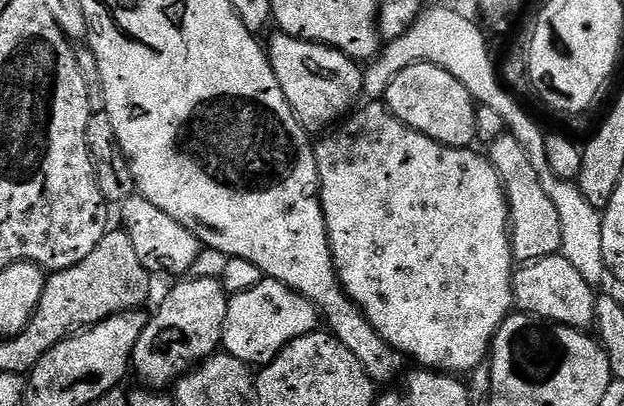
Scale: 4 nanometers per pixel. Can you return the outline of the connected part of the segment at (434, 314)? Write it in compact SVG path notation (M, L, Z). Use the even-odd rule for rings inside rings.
M368 101L357 106L339 126L329 130L321 139L324 140L315 144L316 164L320 174L320 204L324 210L336 277L344 293L358 304L360 312L370 321L370 325L374 325L376 332L393 349L399 351L401 356L408 358L409 355L421 368L464 377L475 367L485 366L492 350L492 340L496 338L496 331L514 311L514 260L508 221L508 197L504 194L504 186L500 184L491 158L487 154L479 155L476 149L447 147L410 129L402 121L398 121L398 117L394 117L380 101Z

